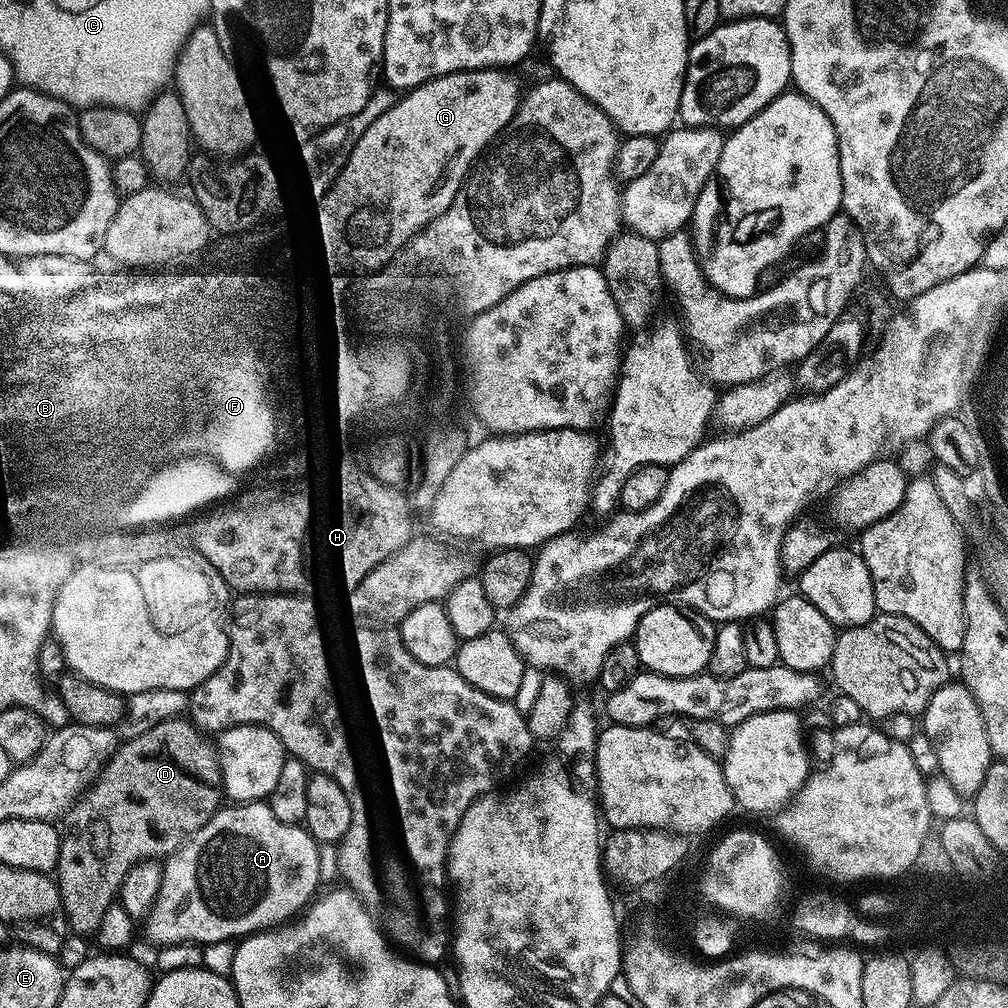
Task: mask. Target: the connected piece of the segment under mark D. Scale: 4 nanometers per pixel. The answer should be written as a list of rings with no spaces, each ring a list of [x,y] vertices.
[[[169,718],[150,726],[148,730],[142,734],[138,734],[133,740],[125,740],[119,746],[120,749],[109,758],[104,764],[104,769],[100,773],[95,773],[96,781],[92,785],[89,783],[83,789],[84,797],[77,799],[63,813],[62,821],[64,820],[64,828],[59,829],[60,834],[60,849],[58,850],[58,858],[56,859],[56,866],[54,869],[54,881],[57,890],[60,892],[60,907],[62,909],[62,916],[68,919],[68,924],[73,933],[76,934],[92,934],[97,931],[99,924],[103,921],[103,916],[106,914],[109,907],[114,904],[117,899],[122,882],[126,878],[126,874],[135,867],[136,864],[143,864],[145,862],[160,862],[172,855],[189,836],[194,835],[196,831],[213,816],[222,804],[222,792],[220,779],[220,761],[214,758],[214,748],[211,743],[208,744],[205,737],[202,735],[199,728],[195,724],[189,722],[187,719],[175,720],[176,718]]]

